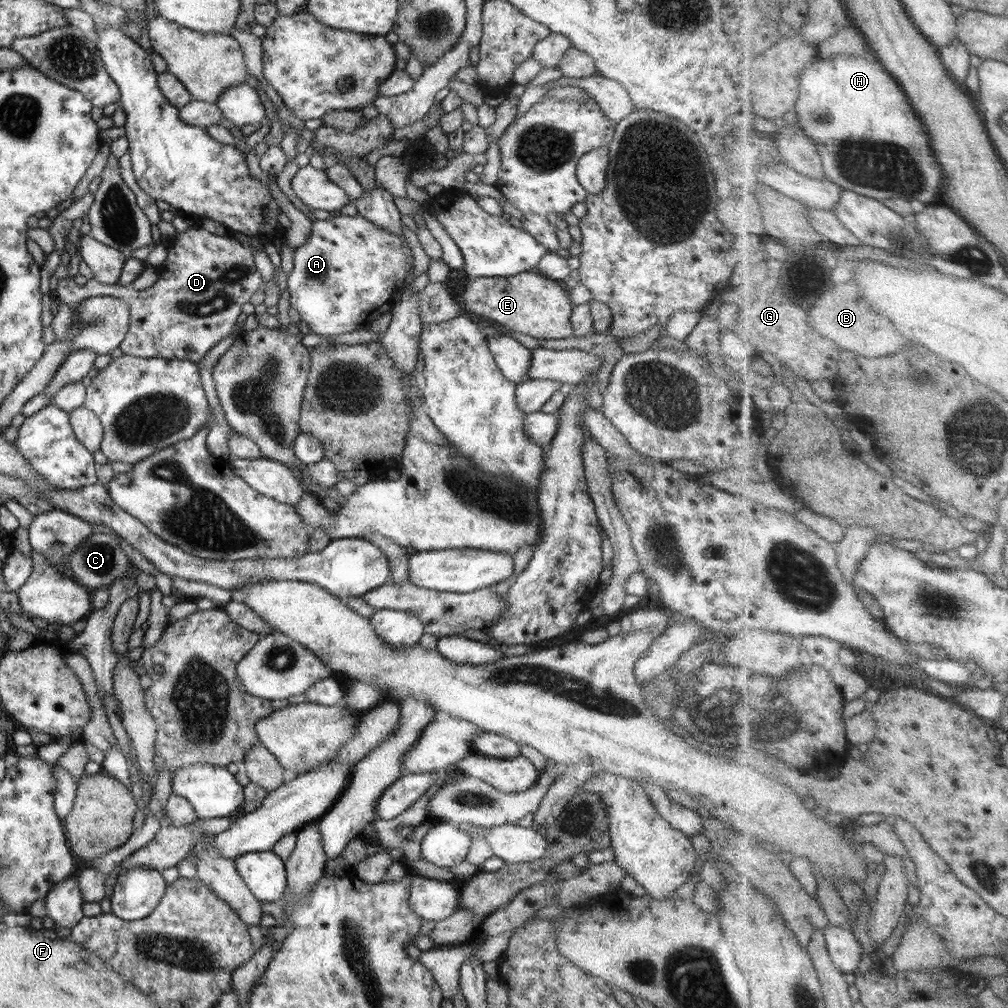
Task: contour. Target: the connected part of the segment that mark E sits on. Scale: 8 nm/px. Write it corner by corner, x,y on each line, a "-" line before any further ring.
531,270
514,276
470,278
457,301
464,314
471,318
485,318
499,327
523,332
532,338
560,340
573,335
570,290
561,282
550,280

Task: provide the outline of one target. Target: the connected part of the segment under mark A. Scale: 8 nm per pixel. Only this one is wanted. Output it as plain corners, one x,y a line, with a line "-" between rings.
363,216
316,219
306,242
294,251
294,267
287,277
290,306
300,314
312,333
335,335
370,328
372,322
398,304
406,288
405,278
412,269
412,260
405,238
382,230

